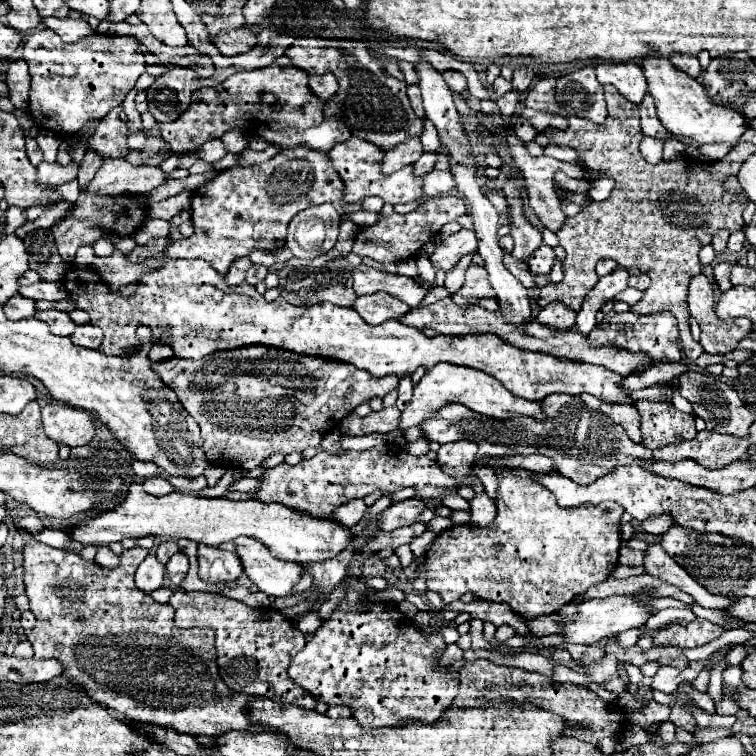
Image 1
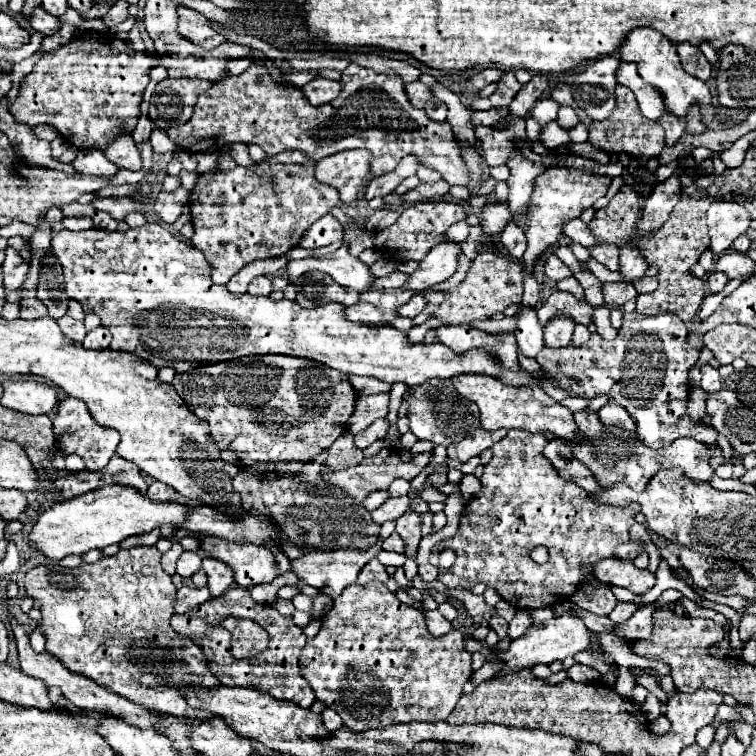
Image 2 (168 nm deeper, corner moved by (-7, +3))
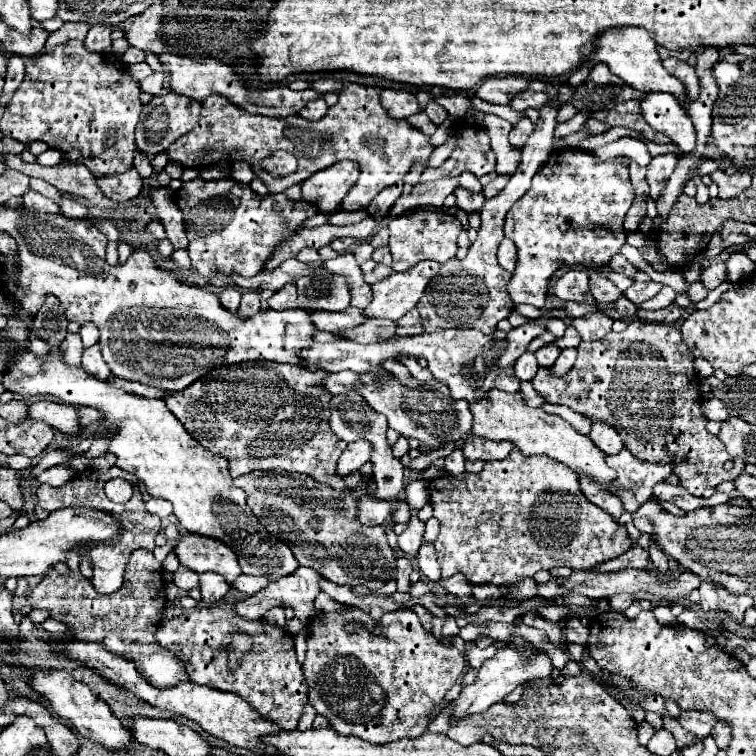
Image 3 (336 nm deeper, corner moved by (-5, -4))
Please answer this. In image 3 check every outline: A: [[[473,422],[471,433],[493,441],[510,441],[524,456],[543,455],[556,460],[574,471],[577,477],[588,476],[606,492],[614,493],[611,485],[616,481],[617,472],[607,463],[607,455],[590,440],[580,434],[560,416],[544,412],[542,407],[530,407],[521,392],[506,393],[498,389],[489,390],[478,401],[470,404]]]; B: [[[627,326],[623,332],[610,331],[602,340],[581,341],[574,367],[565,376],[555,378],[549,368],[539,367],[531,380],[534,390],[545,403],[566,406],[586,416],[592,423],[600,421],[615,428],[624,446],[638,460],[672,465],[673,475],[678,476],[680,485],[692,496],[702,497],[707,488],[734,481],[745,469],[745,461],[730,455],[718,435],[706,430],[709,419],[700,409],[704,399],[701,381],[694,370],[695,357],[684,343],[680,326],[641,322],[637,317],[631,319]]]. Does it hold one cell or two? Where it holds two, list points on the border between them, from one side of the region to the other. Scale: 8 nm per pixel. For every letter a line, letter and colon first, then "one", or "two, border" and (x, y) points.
A: one
B: one

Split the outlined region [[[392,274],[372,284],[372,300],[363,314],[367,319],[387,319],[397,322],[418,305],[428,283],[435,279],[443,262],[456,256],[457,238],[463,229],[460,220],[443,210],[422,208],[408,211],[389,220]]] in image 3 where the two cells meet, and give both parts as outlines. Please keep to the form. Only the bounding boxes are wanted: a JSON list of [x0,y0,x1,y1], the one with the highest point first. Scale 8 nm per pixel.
[[389,208,463,272],[363,260,441,322]]

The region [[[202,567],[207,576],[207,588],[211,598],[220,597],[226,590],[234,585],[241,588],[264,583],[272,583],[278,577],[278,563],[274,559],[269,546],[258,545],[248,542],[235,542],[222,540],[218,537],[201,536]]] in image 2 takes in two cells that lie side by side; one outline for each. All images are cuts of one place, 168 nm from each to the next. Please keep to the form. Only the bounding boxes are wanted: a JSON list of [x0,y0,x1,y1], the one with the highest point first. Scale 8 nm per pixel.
[[201,536,278,588],[202,556,235,598]]

